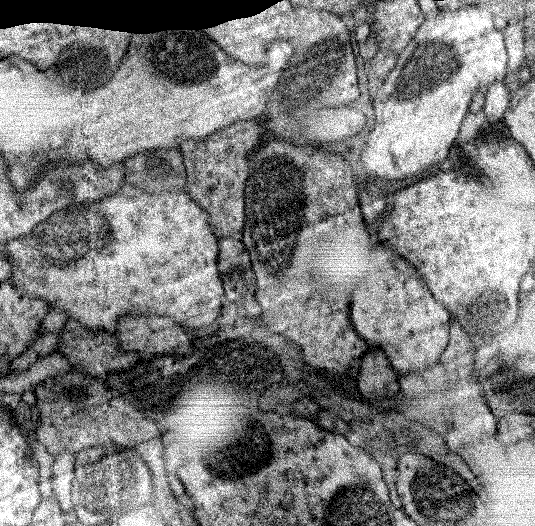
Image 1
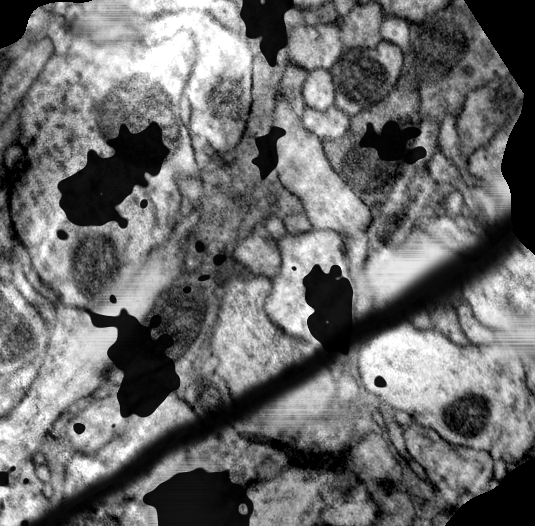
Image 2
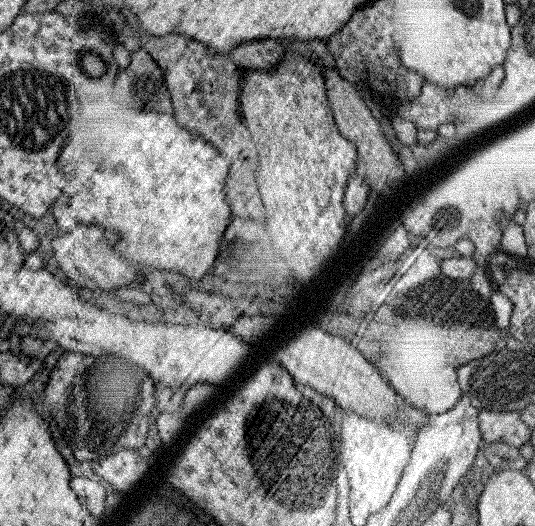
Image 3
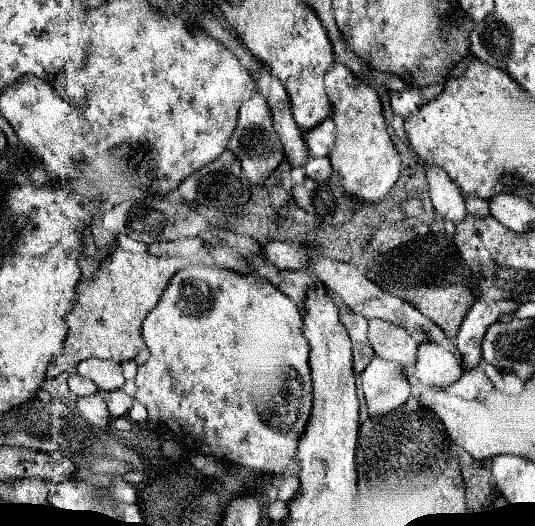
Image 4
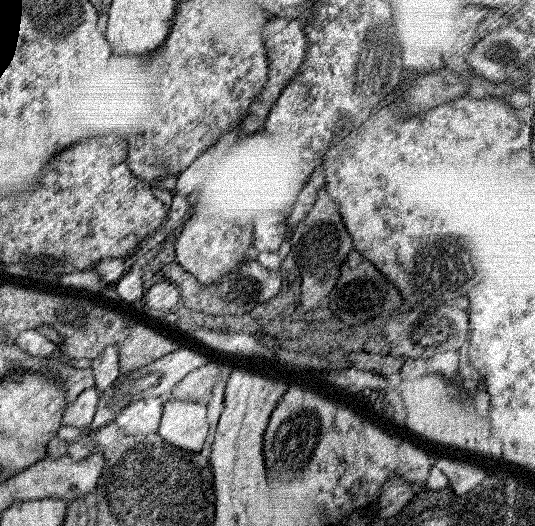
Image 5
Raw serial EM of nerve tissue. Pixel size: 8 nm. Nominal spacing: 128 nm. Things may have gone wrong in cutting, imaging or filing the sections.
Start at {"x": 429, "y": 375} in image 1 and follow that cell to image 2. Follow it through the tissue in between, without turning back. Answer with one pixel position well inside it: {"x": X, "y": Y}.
{"x": 294, "y": 223}

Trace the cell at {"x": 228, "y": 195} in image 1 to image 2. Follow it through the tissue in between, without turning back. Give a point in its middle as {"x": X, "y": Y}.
{"x": 224, "y": 460}

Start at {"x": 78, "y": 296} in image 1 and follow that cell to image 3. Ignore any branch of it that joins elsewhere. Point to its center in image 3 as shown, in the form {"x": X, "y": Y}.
{"x": 156, "y": 190}

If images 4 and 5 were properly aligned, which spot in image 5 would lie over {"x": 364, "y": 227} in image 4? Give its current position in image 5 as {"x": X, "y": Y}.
{"x": 207, "y": 320}

